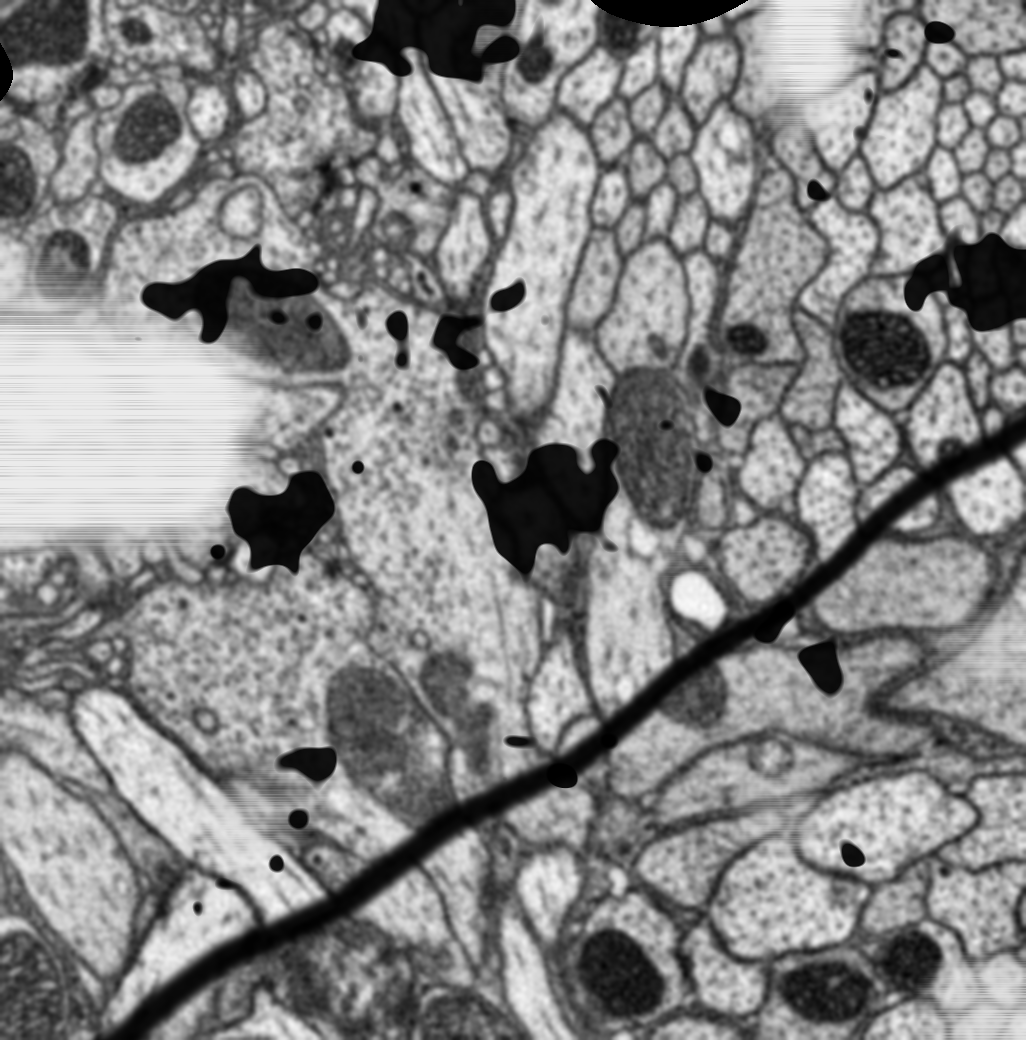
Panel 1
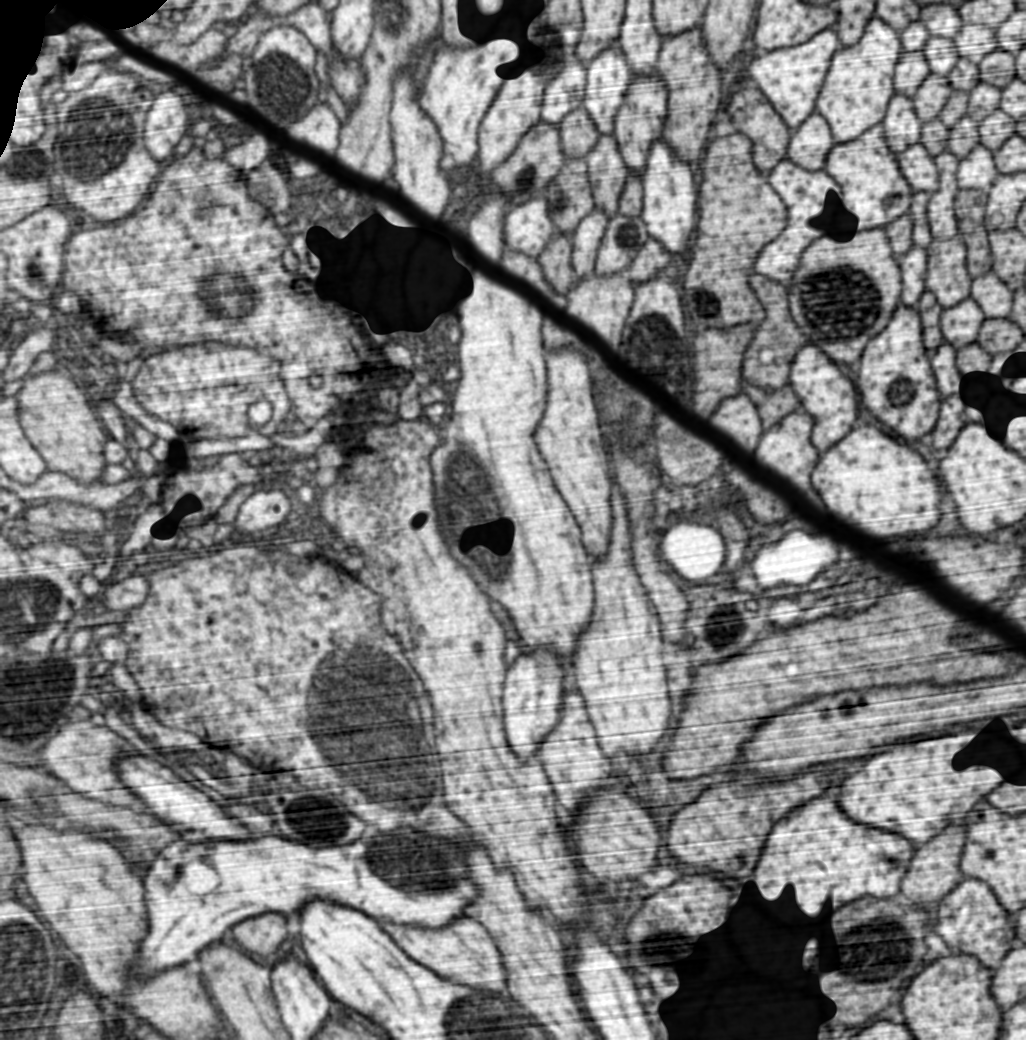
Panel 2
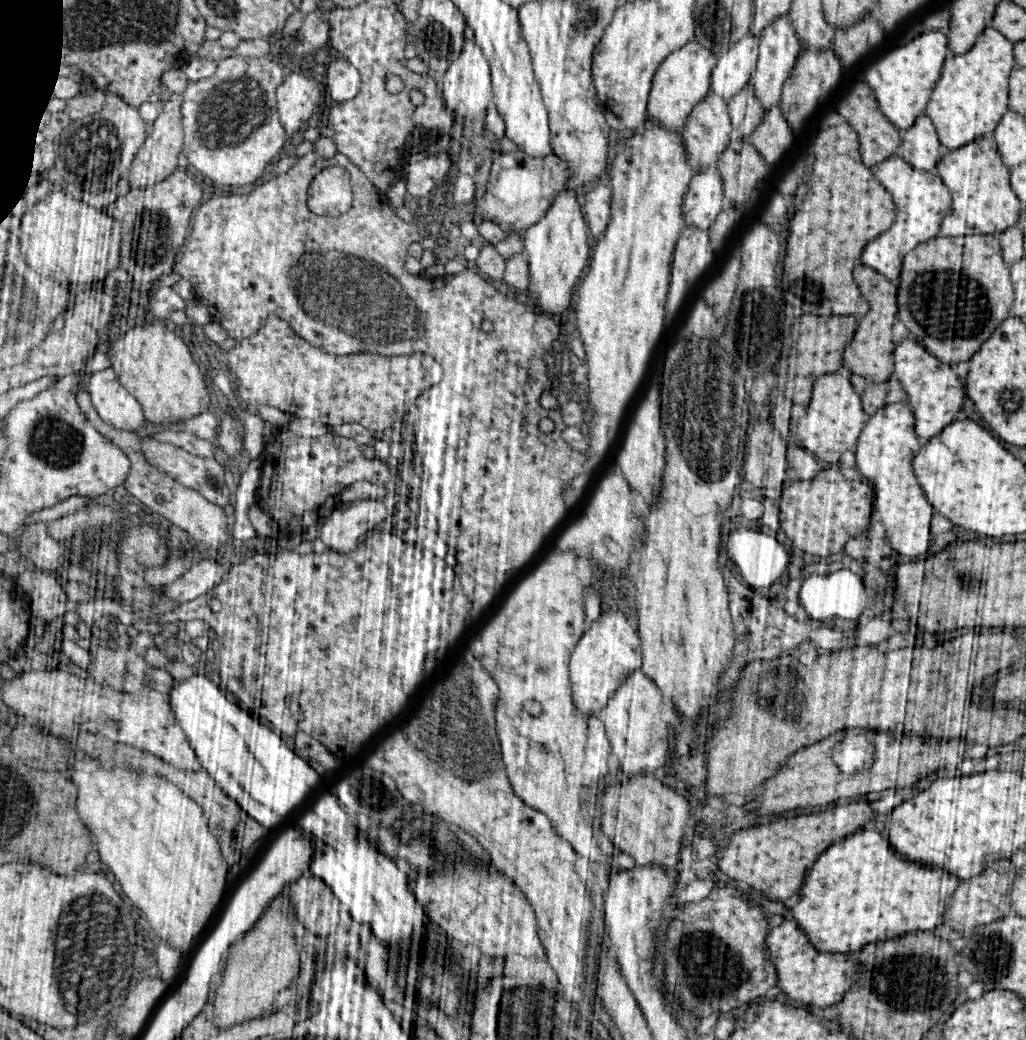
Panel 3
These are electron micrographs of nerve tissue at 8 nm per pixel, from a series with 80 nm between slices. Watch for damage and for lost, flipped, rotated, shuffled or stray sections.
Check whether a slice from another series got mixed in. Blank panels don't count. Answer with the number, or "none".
none

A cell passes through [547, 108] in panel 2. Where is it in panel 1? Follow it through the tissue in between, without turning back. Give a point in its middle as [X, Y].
[640, 69]

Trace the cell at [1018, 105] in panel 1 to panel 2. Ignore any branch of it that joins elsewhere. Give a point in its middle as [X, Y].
[973, 42]

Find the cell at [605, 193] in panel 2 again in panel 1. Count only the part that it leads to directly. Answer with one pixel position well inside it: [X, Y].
[675, 133]

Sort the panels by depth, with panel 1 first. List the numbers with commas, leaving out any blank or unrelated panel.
1, 3, 2

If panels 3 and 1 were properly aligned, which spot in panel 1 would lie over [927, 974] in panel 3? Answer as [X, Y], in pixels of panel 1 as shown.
[852, 980]

